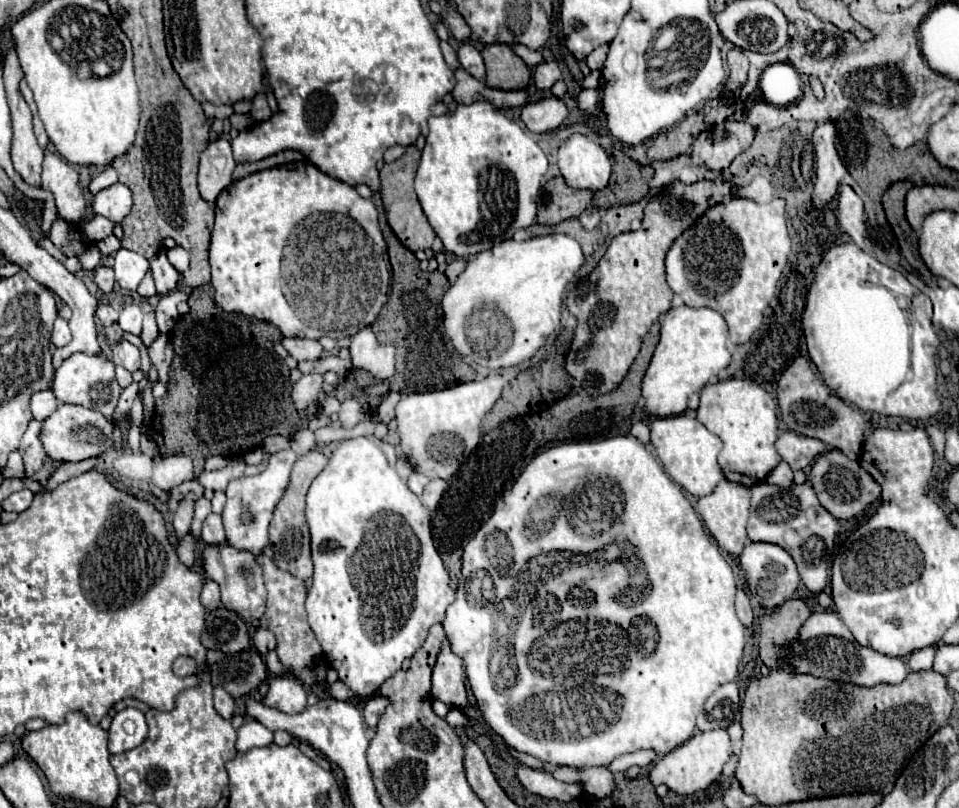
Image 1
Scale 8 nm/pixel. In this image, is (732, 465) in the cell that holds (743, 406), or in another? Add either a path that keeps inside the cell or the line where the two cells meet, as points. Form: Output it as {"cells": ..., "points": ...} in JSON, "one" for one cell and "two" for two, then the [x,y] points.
{"cells":"one","points":[[736,436]]}

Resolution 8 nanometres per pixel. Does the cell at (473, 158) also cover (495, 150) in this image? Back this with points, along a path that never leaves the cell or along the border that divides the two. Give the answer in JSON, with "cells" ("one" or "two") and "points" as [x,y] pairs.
{"cells":"one","points":[[482,150]]}

